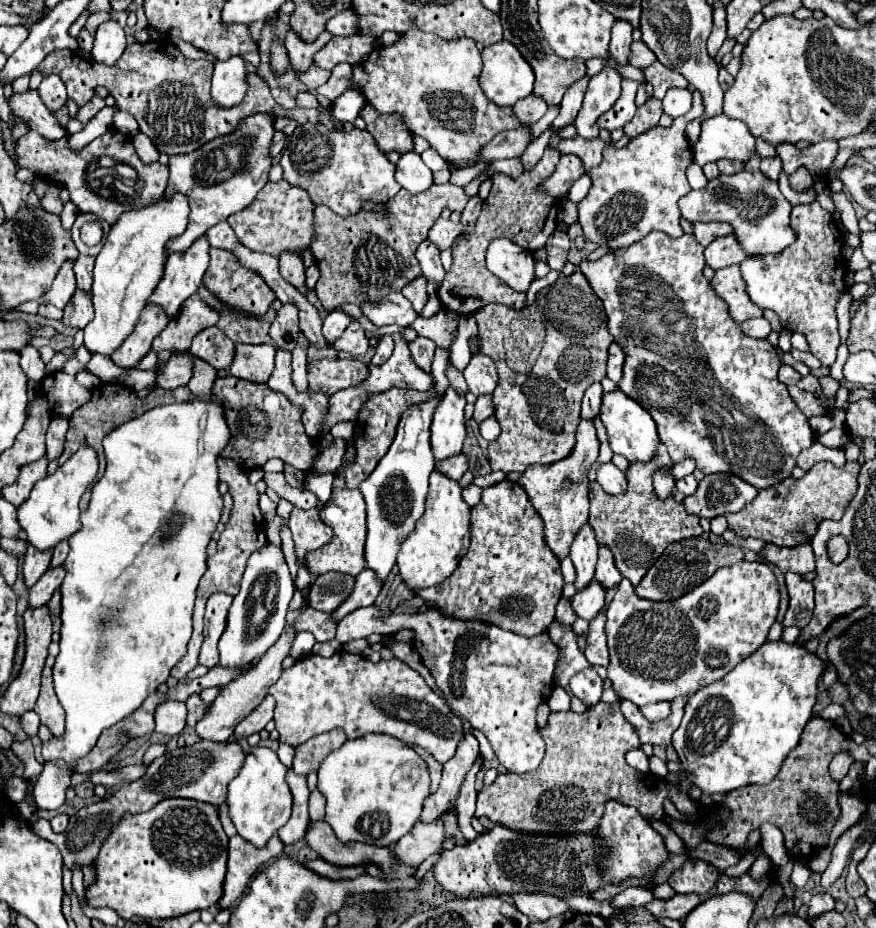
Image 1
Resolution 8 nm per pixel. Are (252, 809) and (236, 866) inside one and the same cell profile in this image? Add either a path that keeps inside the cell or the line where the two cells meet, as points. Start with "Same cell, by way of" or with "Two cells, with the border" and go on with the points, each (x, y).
Two cells, with the border (237, 834), (253, 845), (253, 847), (258, 848), (265, 847), (269, 839), (272, 839), (277, 834)

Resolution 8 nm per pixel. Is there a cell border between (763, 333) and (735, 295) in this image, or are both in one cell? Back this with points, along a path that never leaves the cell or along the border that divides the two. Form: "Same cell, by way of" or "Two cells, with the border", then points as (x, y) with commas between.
Two cells, with the border (740, 324), (751, 319), (765, 318), (771, 324), (772, 329)

